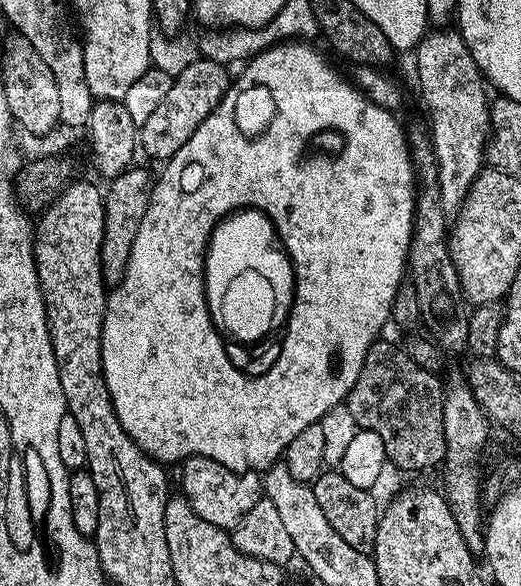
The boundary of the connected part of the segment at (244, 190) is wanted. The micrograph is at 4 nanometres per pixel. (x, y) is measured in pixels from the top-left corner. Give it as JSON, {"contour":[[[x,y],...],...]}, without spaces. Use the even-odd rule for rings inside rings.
{"contour":[[[302,40],[292,42],[279,42],[277,46],[268,48],[260,52],[256,57],[250,59],[241,67],[242,70],[231,81],[230,87],[226,89],[226,94],[222,98],[220,105],[206,117],[204,124],[192,132],[192,136],[173,154],[165,163],[162,175],[157,175],[154,191],[148,204],[148,212],[144,212],[144,220],[140,220],[140,229],[136,231],[136,240],[132,240],[132,252],[128,260],[128,268],[124,272],[122,281],[113,287],[106,295],[106,311],[104,312],[104,324],[102,325],[102,375],[108,384],[108,396],[114,405],[116,416],[128,432],[128,436],[142,451],[153,458],[154,461],[163,464],[181,463],[183,460],[199,457],[216,460],[216,464],[224,464],[224,468],[235,470],[238,474],[247,472],[265,472],[279,459],[285,455],[288,444],[296,440],[304,428],[312,424],[321,422],[329,410],[345,403],[351,388],[356,384],[360,376],[360,368],[364,368],[364,360],[368,356],[371,346],[379,341],[382,329],[391,321],[393,312],[393,301],[396,300],[397,290],[401,288],[404,279],[408,274],[408,259],[410,256],[410,241],[414,235],[414,199],[416,197],[416,171],[414,161],[410,159],[410,143],[407,131],[402,131],[402,126],[397,122],[395,115],[391,111],[380,108],[371,102],[358,91],[357,86],[349,77],[346,78],[314,47],[314,44],[307,44]],[[325,130],[339,130],[346,143],[342,146],[339,154],[318,154],[315,158],[310,158],[305,162],[302,157],[306,154],[306,145],[313,140],[317,134],[322,134]],[[242,202],[258,202],[258,206],[266,206],[274,218],[278,218],[278,226],[282,226],[282,234],[286,234],[286,243],[290,250],[294,250],[294,259],[298,262],[298,295],[292,303],[290,313],[290,326],[286,329],[286,339],[284,340],[284,353],[272,364],[264,376],[258,376],[258,330],[262,326],[270,326],[270,322],[262,322],[266,314],[274,314],[274,298],[262,306],[230,306],[226,300],[226,286],[238,286],[238,278],[230,282],[230,270],[226,266],[246,266],[246,278],[254,278],[254,274],[262,274],[262,278],[270,278],[270,270],[274,270],[274,278],[282,278],[282,274],[290,274],[290,266],[274,254],[274,250],[266,250],[266,246],[254,246],[254,218],[238,218],[238,222],[230,222],[230,230],[222,226],[218,230],[218,238],[210,238],[214,246],[214,254],[210,254],[210,278],[206,278],[206,286],[200,286],[198,278],[198,257],[202,250],[202,238],[206,238],[206,230],[210,230],[210,222],[222,214],[222,210],[230,210],[230,206],[242,206]],[[204,300],[214,300],[209,303],[214,309],[214,318],[222,318],[222,322],[206,322],[204,308],[207,303]],[[214,330],[222,330],[222,342],[226,342],[226,354],[222,356],[222,346],[218,346],[218,338],[214,338]],[[242,362],[250,374],[256,375],[255,382],[246,382],[246,378],[236,376],[234,370],[230,370],[230,364]],[[170,418],[170,426],[162,426],[162,421]]]}

